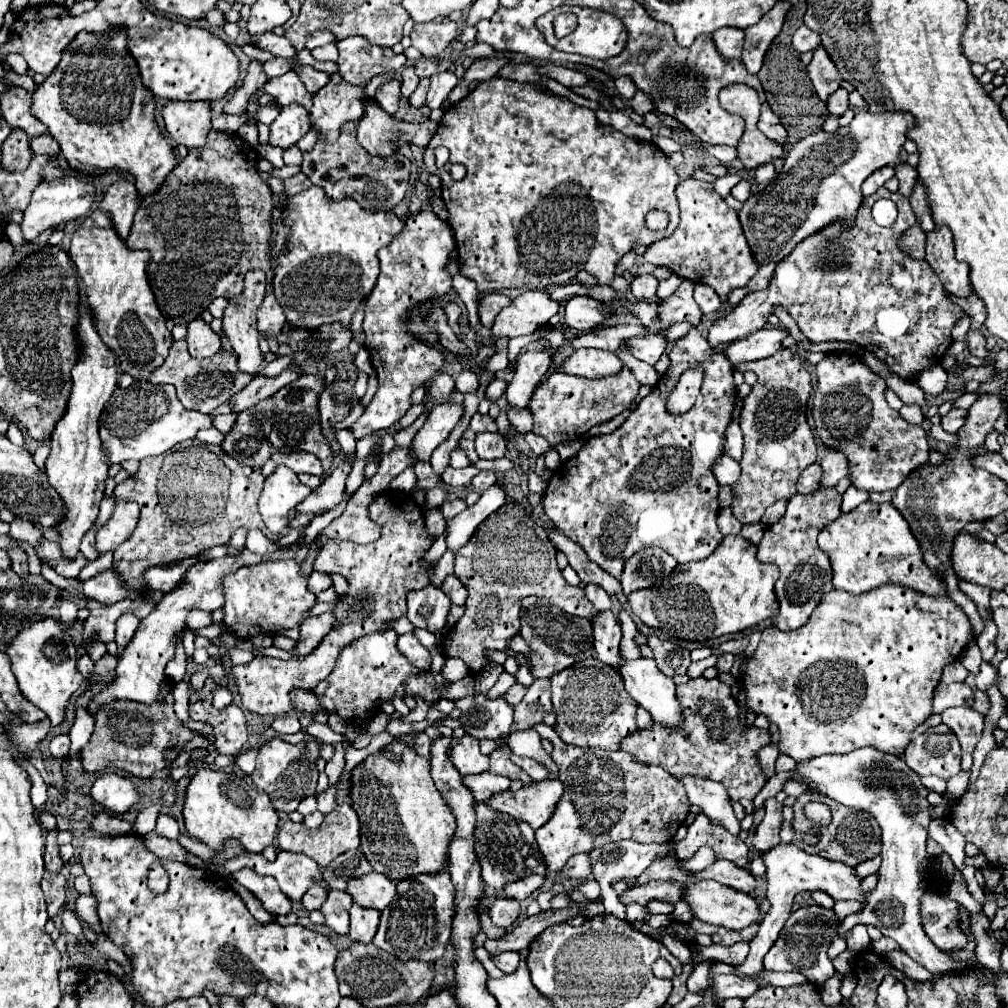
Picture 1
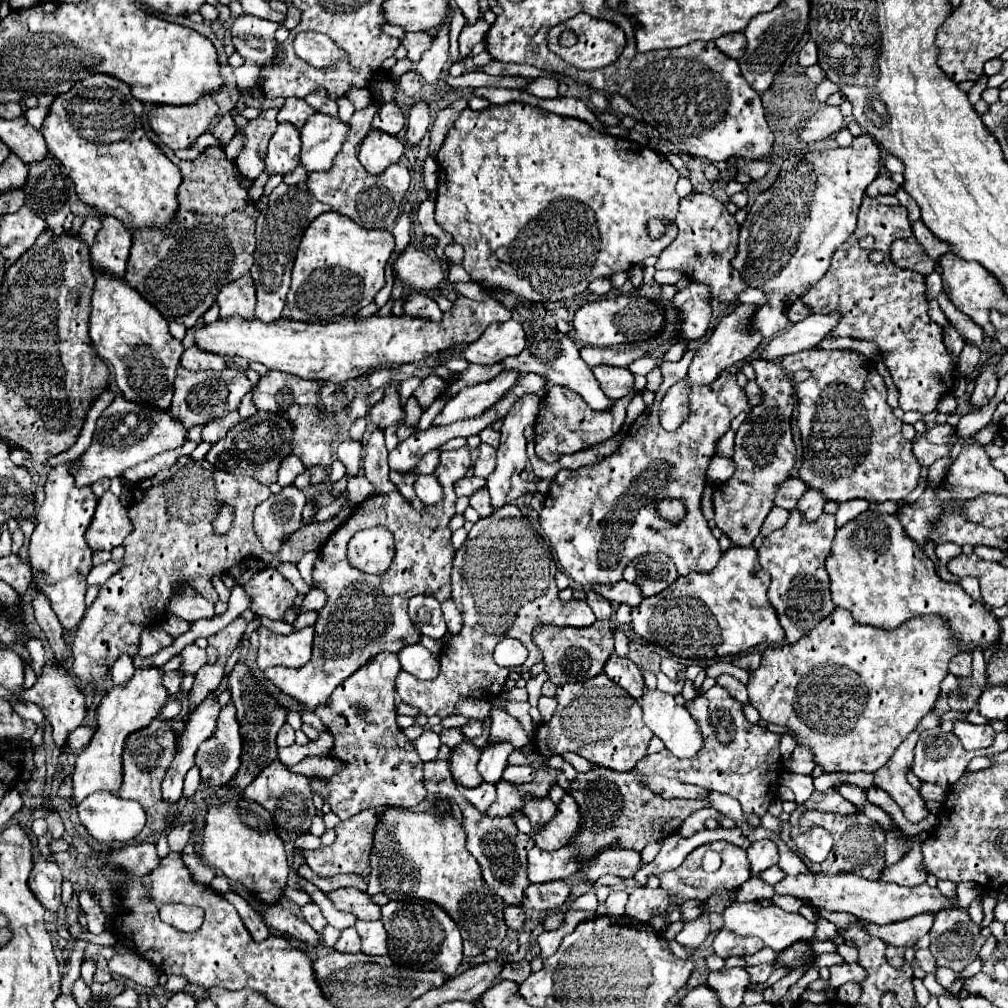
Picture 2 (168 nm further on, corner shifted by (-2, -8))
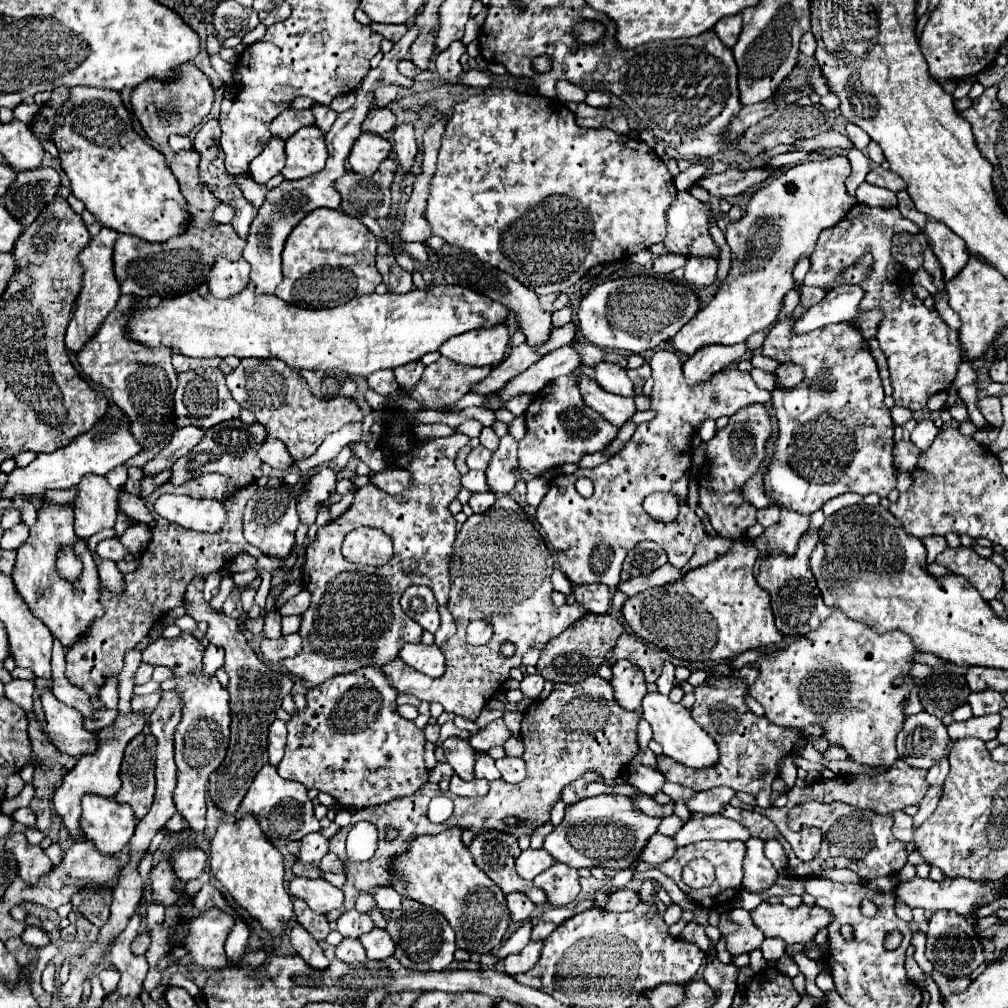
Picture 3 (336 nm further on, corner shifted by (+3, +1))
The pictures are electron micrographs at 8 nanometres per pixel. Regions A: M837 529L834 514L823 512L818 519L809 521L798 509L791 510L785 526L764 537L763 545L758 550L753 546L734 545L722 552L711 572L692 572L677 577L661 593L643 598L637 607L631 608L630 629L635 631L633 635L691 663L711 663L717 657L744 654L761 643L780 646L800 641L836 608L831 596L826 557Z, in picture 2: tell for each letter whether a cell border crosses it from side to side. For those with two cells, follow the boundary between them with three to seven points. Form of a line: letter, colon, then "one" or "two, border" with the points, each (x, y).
A: two, border (758, 550), (758, 563), (769, 576), (767, 598), (775, 611), (786, 642)

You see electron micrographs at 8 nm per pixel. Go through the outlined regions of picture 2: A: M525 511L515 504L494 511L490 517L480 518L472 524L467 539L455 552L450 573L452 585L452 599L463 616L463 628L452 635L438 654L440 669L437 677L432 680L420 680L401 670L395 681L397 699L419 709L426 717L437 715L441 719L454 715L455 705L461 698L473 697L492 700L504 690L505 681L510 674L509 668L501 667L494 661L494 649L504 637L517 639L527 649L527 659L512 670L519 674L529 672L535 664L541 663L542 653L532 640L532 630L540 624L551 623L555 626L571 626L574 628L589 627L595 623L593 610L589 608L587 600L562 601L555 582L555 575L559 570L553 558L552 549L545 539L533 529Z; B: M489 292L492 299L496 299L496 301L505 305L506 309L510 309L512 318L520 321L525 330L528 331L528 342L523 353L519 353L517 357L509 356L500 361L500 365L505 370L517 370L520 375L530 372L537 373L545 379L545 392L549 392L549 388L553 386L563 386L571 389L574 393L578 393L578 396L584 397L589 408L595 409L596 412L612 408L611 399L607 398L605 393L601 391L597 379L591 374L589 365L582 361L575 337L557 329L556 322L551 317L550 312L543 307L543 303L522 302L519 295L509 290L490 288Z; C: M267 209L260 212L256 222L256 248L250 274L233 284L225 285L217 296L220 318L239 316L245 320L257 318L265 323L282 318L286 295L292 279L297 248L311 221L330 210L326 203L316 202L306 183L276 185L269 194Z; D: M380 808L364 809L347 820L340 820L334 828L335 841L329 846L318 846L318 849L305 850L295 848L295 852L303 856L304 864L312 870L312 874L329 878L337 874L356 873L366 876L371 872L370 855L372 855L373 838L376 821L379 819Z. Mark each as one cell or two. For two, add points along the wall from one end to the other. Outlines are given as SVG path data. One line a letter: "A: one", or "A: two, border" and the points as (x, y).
A: one
B: one
C: two, border (250, 274), (255, 288), (254, 315), (256, 317)
D: one

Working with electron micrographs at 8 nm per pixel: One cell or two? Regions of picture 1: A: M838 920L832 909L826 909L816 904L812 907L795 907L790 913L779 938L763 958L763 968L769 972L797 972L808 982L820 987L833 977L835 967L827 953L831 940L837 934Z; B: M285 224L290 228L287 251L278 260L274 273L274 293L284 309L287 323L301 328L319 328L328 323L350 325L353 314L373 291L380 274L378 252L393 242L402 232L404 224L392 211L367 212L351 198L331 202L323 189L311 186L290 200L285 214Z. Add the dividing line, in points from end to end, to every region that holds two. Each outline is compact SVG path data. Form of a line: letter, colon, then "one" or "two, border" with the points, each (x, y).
A: one
B: one

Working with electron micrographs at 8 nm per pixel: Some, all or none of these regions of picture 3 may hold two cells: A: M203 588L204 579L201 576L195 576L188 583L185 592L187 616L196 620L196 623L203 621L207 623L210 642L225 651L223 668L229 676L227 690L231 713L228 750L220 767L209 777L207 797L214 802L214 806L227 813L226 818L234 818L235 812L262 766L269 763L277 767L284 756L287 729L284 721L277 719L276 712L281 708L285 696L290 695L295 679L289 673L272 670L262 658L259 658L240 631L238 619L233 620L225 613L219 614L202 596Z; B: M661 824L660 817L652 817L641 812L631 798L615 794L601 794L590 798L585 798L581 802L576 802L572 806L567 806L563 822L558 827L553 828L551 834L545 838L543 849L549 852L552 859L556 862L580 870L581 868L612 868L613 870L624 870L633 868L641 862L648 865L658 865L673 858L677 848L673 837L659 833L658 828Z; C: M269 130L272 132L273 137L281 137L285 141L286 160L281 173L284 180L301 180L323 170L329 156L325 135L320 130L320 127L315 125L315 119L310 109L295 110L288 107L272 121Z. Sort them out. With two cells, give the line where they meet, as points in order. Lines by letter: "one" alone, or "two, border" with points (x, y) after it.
A: two, border (277, 719), (269, 726), (267, 732), (266, 750), (268, 762)
B: two, border (658, 833), (654, 833), (646, 841), (640, 852), (640, 860)
C: two, border (314, 125), (300, 127), (284, 140)

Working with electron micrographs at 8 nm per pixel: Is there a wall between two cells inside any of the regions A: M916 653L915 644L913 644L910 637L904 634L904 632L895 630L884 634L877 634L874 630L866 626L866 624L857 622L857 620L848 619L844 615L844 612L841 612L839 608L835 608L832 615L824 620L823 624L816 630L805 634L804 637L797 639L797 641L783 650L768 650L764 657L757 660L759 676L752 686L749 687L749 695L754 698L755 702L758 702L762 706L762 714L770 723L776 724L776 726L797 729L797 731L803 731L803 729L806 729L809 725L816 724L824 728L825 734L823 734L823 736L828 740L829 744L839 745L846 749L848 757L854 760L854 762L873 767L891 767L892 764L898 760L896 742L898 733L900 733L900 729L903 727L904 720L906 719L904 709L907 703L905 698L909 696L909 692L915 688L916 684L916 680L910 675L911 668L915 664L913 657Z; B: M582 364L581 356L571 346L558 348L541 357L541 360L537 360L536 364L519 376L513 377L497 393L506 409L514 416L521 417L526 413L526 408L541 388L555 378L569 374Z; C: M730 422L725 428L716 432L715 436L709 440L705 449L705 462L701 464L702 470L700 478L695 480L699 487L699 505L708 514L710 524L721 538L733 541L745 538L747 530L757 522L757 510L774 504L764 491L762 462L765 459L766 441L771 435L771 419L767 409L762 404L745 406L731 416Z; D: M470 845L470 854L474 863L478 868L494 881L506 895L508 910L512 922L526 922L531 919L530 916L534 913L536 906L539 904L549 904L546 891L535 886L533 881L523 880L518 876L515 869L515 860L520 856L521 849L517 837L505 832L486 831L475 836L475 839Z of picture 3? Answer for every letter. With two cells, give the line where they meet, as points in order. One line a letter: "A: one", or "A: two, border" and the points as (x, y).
A: one
B: two, border (533, 396), (531, 394), (519, 394), (504, 404)
C: two, border (761, 470), (756, 471), (741, 487), (742, 496), (757, 509)
D: two, border (506, 895), (511, 891), (522, 891), (536, 905)

